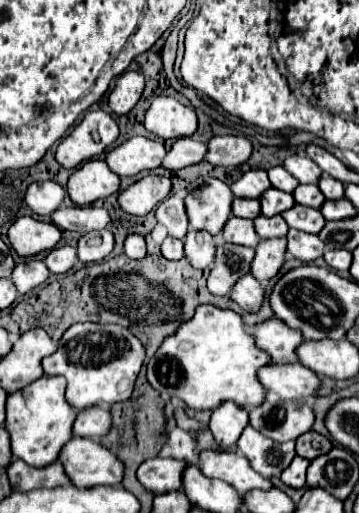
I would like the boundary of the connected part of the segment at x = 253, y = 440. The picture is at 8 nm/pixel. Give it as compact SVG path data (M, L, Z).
M247 427L243 431L243 435L237 441L237 447L249 459L251 467L257 473L261 473L263 477L269 477L269 479L281 475L281 471L297 455L295 453L295 441L277 443L273 439L265 439L253 427Z

